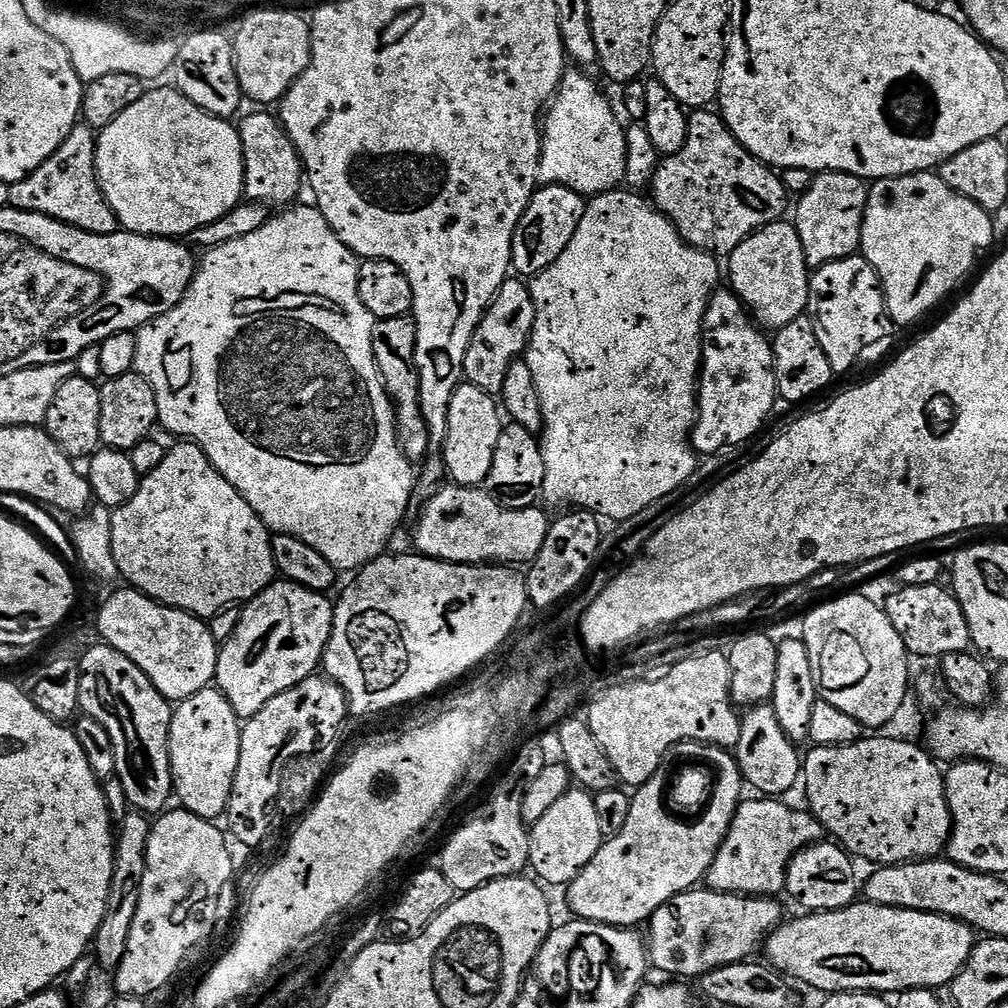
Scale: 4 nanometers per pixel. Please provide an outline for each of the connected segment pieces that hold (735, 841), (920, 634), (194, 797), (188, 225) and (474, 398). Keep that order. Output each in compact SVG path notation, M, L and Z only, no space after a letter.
M745 798L730 822L730 830L706 877L714 892L736 892L739 896L770 896L783 893L790 862L810 844L821 843L826 833L811 811L791 808L780 798Z
M940 584L930 586L901 587L888 601L883 601L884 613L890 618L898 638L913 656L933 656L939 658L955 652L967 652L973 647L970 626L966 614L955 596L947 587Z
M215 686L198 690L198 694L175 705L168 749L172 786L179 807L198 814L198 818L213 822L219 821L227 813L238 770L241 727L242 721L234 714L234 706L226 702L220 689Z
M169 86L169 88L156 88L153 92L152 89L145 91L144 96L138 98L138 102L134 102L134 106L130 106L130 110L122 110L122 114L118 114L118 118L114 118L114 122L110 122L110 126L99 129L96 142L96 177L106 202L114 210L117 225L123 231L133 232L139 236L188 238L191 237L194 230L198 230L202 226L210 226L210 222L218 222L218 218L230 214L230 210L234 210L244 196L242 142L240 141L239 127L232 123L231 119L223 116L211 116L206 110L194 106L194 102L186 99L175 87Z
M461 382L454 398L450 398L450 422L443 455L447 479L464 488L481 487L488 479L490 466L494 466L494 449L498 446L498 434L502 434L504 426L497 397L478 386Z

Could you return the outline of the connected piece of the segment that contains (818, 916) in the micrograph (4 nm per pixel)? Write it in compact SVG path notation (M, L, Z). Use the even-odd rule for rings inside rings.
M857 902L849 908L839 908L833 912L808 912L800 914L797 920L785 919L779 928L768 935L766 941L766 952L768 948L767 963L775 968L777 972L793 981L801 980L804 984L809 984L812 988L817 988L823 994L834 992L875 992L877 994L899 994L908 988L931 988L935 990L944 985L951 985L952 980L962 970L962 966L970 958L974 947L974 929L969 924L964 924L961 920L955 920L949 916L940 916L937 912L915 912L909 908L891 908L885 904L869 904L867 902Z

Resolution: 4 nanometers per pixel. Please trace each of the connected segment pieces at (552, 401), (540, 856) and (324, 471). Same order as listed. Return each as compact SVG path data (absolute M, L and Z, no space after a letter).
M613 190L611 192L603 192L600 196L593 196L585 203L584 213L578 222L578 230L574 230L574 238L570 238L570 246L566 246L566 250L562 250L562 254L558 254L558 258L546 270L542 270L537 276L531 277L530 287L532 289L532 297L536 303L536 317L534 318L534 330L532 331L532 341L528 344L526 359L530 366L530 374L534 374L534 386L538 386L538 398L540 399L540 409L542 410L542 418L544 426L542 435L539 437L540 449L542 450L542 458L546 462L546 478L544 479L543 499L553 500L556 504L568 504L564 506L575 506L577 509L591 512L596 516L609 515L616 521L621 522L634 518L635 515L646 510L651 503L656 502L660 498L665 498L668 494L673 494L674 490L678 490L686 481L694 474L698 465L698 453L692 446L692 427L696 425L698 419L698 385L700 382L700 359L704 353L704 315L708 309L708 303L712 297L712 293L721 287L720 284L720 268L722 272L722 264L719 259L711 252L704 252L700 248L690 246L680 237L678 230L667 220L660 212L655 204L644 200L640 196L635 196L632 192L624 192L625 190Z
M569 790L562 798L558 798L558 802L554 802L554 806L550 806L550 810L546 810L546 814L542 814L542 818L538 818L536 824L531 825L528 851L531 871L536 871L535 875L545 885L567 886L588 865L590 858L598 854L605 839L602 829L598 827L593 793Z
M292 206L281 211L284 212L281 216L273 215L264 223L262 230L254 230L254 234L246 234L246 238L234 238L234 242L220 244L218 247L209 248L203 253L204 260L202 256L196 270L196 276L190 282L182 302L178 302L178 306L174 306L174 310L162 314L156 320L151 320L149 324L143 324L136 332L136 366L134 370L139 376L146 378L146 382L150 382L150 386L154 390L156 405L158 406L158 420L162 428L164 424L165 430L173 432L176 438L183 438L185 441L198 445L210 458L212 465L222 474L222 478L226 478L226 482L230 482L230 486L234 486L234 490L238 490L238 494L242 494L242 498L246 498L246 502L250 502L250 506L256 511L258 518L268 527L269 533L298 538L302 542L306 542L306 546L314 546L314 550L318 550L318 554L322 554L322 558L326 558L326 562L330 562L330 566L334 566L337 573L348 572L347 574L352 574L363 568L364 565L369 564L371 560L375 560L376 557L385 555L387 548L384 547L387 546L388 539L395 534L396 527L404 520L404 515L409 515L408 503L412 497L414 464L413 461L406 458L406 454L400 448L400 440L396 436L396 409L392 407L392 400L384 388L384 380L380 376L374 358L372 339L374 338L374 326L377 319L370 314L370 310L366 310L366 306L362 306L362 298L358 294L361 261L356 253L351 252L346 247L342 238L338 238L338 234L334 234L334 230L330 230L330 226L319 208L315 206L309 206L309 208L296 207Z

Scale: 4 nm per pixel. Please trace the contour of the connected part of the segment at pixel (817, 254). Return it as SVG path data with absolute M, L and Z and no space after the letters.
M822 172L812 185L795 201L794 225L805 252L805 262L815 270L823 264L854 256L860 252L860 239L864 225L864 211L868 205L869 185L854 174Z

